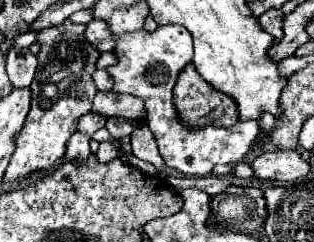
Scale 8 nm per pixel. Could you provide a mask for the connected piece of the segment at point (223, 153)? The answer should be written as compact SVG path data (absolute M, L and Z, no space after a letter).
M166 25L154 31L142 29L130 31L126 35L114 35L114 43L116 47L112 53L116 55L118 63L106 67L106 71L114 79L112 91L128 93L144 101L144 123L152 131L166 167L192 177L204 177L218 163L234 165L246 157L260 131L256 121L238 121L234 127L222 127L214 123L206 127L190 127L176 113L176 107L172 103L172 89L182 67L192 61L194 43L190 31L186 31L182 25Z

